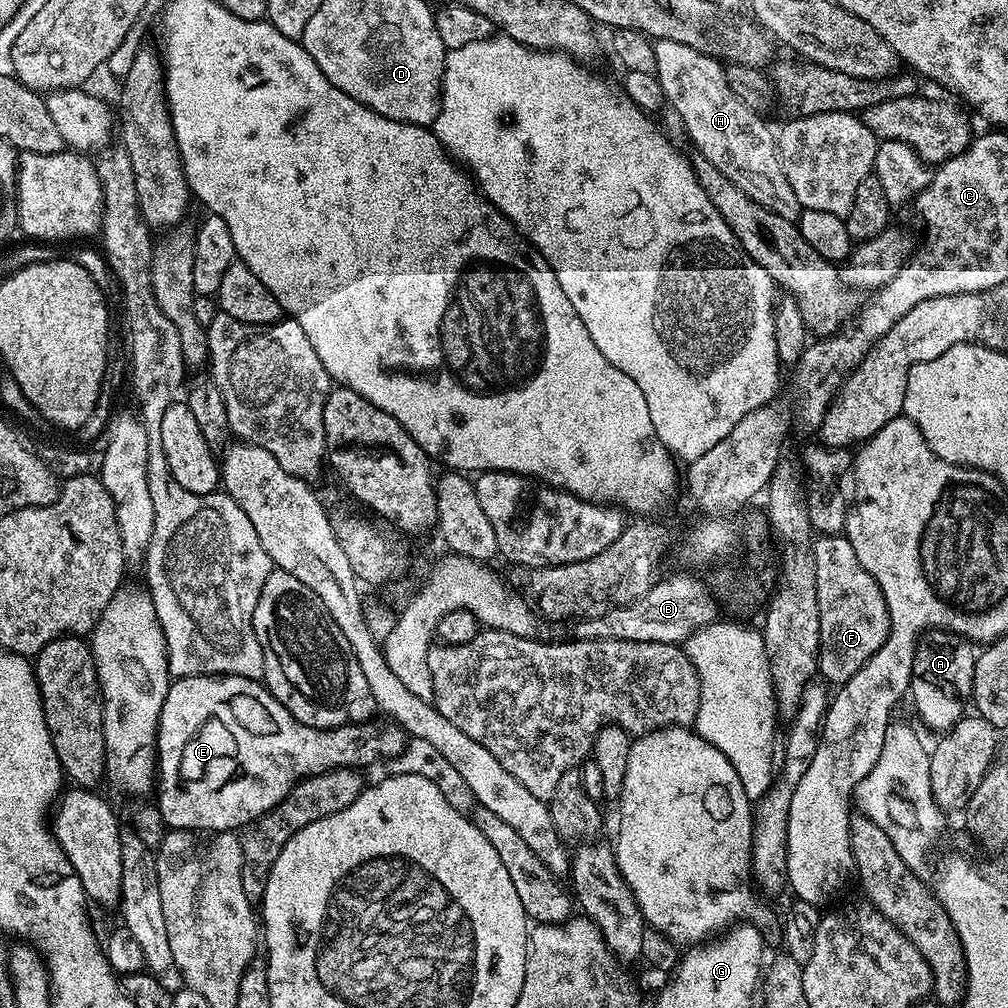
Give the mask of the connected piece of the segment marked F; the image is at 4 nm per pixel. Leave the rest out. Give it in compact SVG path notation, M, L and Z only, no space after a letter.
M843 534L817 535L812 541L814 574L817 576L817 600L819 621L821 623L821 642L819 655L819 675L824 675L825 681L830 680L834 686L839 686L854 678L862 666L886 642L892 629L890 614L886 610L886 598L882 598L882 590L878 582L858 562L858 554L854 554L854 546L850 546L848 537Z

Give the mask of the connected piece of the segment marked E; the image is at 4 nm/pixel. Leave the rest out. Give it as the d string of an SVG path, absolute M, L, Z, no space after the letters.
M182 676L169 683L166 702L162 702L156 735L158 807L172 830L203 830L208 834L239 830L278 806L300 780L336 768L364 770L375 760L387 762L402 755L405 745L404 727L389 718L337 728L315 728L298 722L261 681L242 676Z

